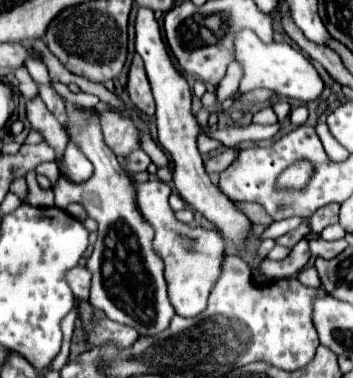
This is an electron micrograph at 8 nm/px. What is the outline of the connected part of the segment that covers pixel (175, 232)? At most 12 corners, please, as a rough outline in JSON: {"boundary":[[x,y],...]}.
{"boundary":[[139,183],[169,299],[181,317],[207,307],[225,259],[215,229],[175,219],[167,183]]}

